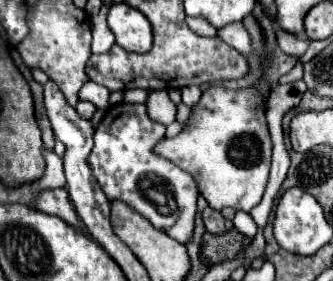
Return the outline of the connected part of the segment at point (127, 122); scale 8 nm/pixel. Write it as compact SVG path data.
M112 105L94 133L94 149L88 163L92 165L92 173L108 199L122 199L156 229L170 231L170 237L186 243L194 229L198 189L192 175L152 153L152 145L156 145L164 133L164 125L150 121L146 105Z

